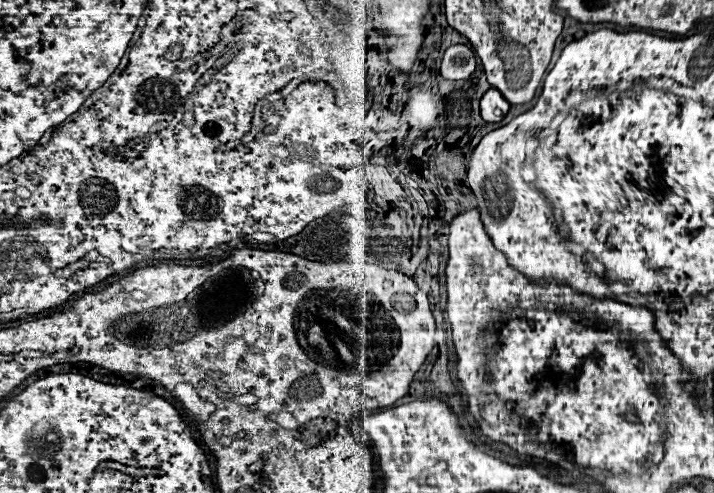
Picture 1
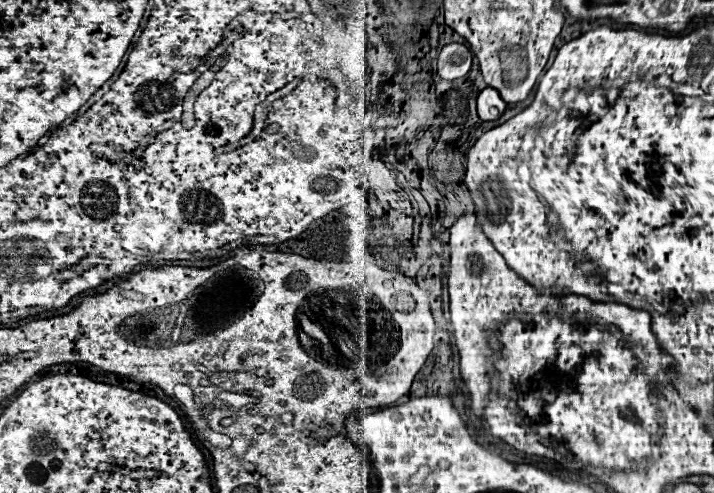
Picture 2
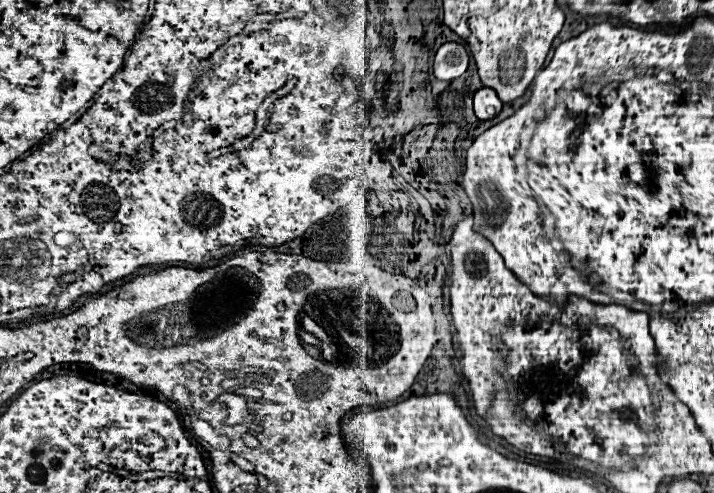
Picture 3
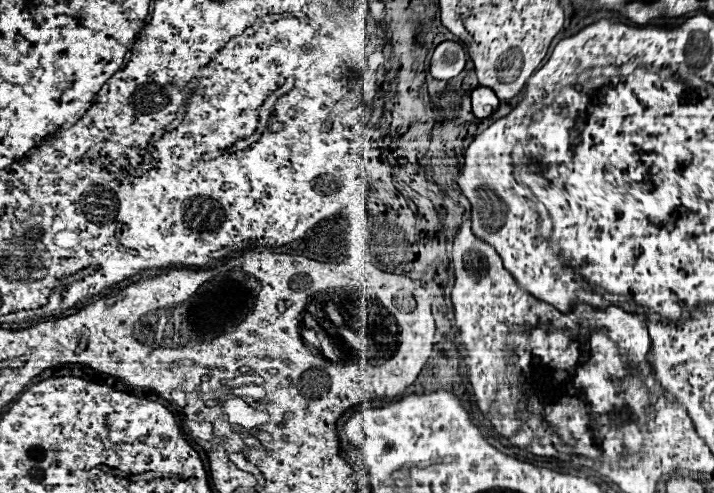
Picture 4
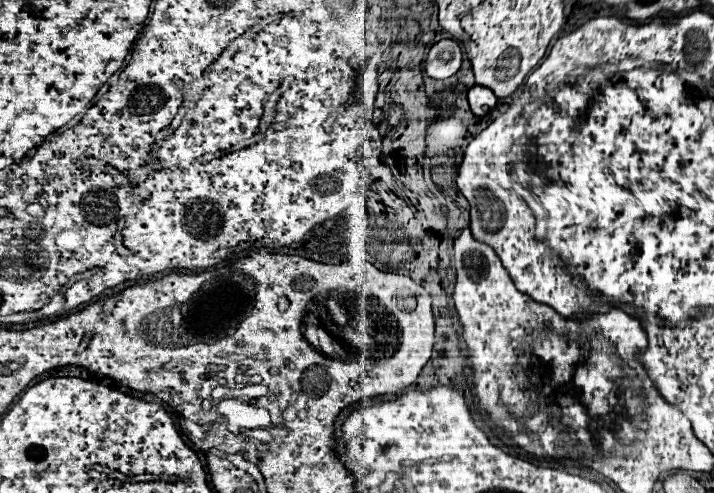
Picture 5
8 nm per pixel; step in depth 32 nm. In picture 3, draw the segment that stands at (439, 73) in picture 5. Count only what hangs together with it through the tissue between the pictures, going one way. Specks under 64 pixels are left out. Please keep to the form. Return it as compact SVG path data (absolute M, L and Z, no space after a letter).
M446 42L434 54L434 68L432 74L438 80L454 80L466 72L470 62L470 54L462 44Z

